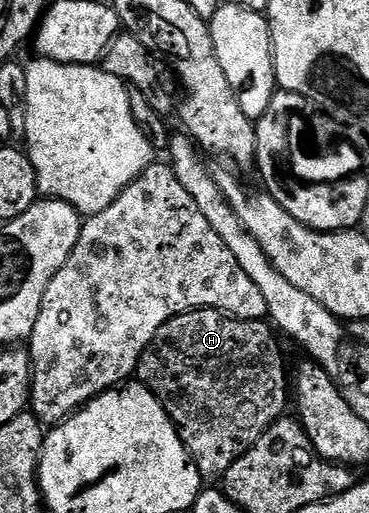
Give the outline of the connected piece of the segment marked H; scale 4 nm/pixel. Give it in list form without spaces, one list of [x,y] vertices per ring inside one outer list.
[[[190,310],[184,314],[178,314],[176,318],[169,319],[157,332],[157,336],[153,336],[153,340],[145,348],[145,352],[139,361],[138,381],[142,382],[144,386],[149,387],[153,392],[153,396],[157,396],[157,400],[165,408],[165,412],[170,416],[171,422],[175,425],[177,432],[181,436],[189,456],[197,464],[197,472],[203,478],[204,483],[215,484],[223,479],[225,472],[229,472],[231,465],[250,446],[257,444],[259,437],[271,425],[284,417],[286,410],[283,409],[286,408],[287,402],[289,406],[289,366],[287,370],[286,364],[283,363],[283,350],[279,347],[278,340],[280,341],[270,321],[257,318],[232,318],[230,314],[224,314],[222,310]]]

